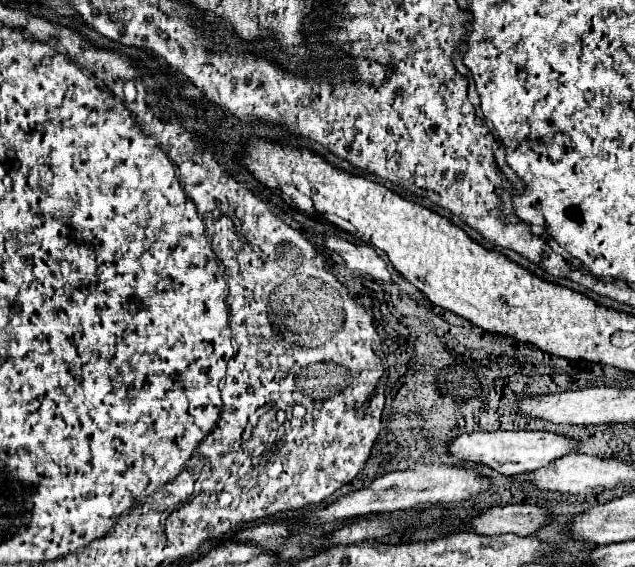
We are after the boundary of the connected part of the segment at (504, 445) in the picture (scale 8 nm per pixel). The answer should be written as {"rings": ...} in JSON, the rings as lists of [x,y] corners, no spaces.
{"rings":[[[494,431],[494,433],[462,433],[448,443],[448,455],[458,457],[464,463],[486,465],[502,475],[518,475],[546,467],[550,461],[574,451],[578,441],[558,437],[546,431]]]}

